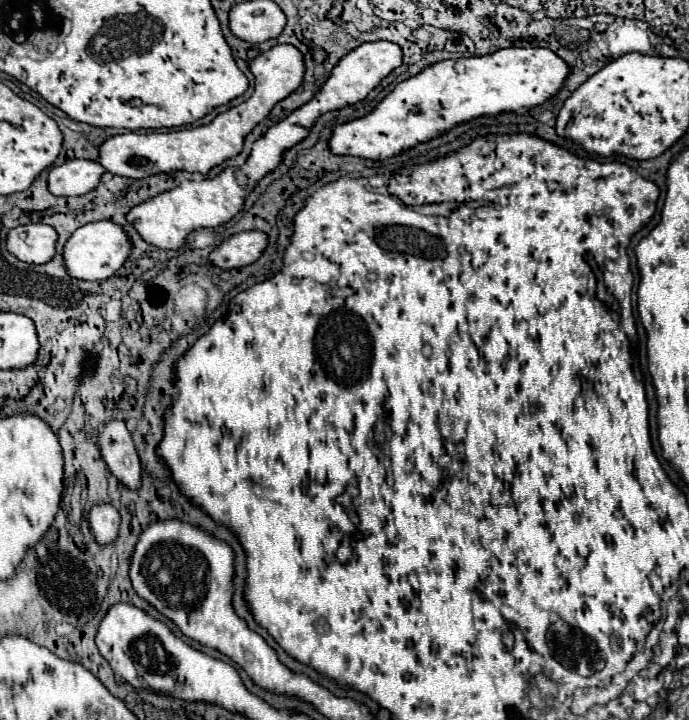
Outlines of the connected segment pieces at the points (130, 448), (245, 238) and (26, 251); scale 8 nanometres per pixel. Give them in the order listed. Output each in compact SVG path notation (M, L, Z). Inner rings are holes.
M122 420L108 422L100 430L98 444L104 462L108 464L110 472L118 478L118 482L132 490L138 490L142 478L142 466L126 424ZM128 452L130 452L130 460L128 460Z
M258 230L240 232L224 240L220 246L216 246L214 252L210 254L210 262L224 270L242 268L242 266L254 264L262 256L266 246L268 246L266 232L258 232Z
M26 224L12 228L8 234L8 250L26 264L46 264L56 254L58 234L46 224Z

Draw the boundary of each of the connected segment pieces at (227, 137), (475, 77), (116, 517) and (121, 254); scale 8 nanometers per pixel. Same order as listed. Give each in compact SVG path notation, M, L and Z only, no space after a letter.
M278 44L268 52L260 54L250 64L256 76L254 94L240 106L216 116L208 126L174 130L174 132L152 132L152 134L118 134L108 138L100 146L100 164L112 174L126 178L148 178L162 172L186 170L208 174L220 162L234 158L242 152L244 138L270 114L270 110L284 98L288 98L304 80L304 54L292 44Z
M504 48L488 56L472 56L472 58L458 58L458 60L444 60L434 66L428 66L420 74L412 76L406 82L400 82L376 108L364 118L352 120L348 124L336 126L330 138L332 154L346 154L358 156L364 160L386 160L398 156L422 142L430 142L454 126L462 122L470 122L480 116L498 116L502 112L526 114L530 108L536 108L548 102L566 82L570 74L570 66L552 50L548 48Z
M112 504L94 506L88 516L88 522L98 544L110 544L116 540L120 528L120 514Z
M102 220L84 224L72 234L72 238L64 246L64 260L68 264L68 274L76 276L78 280L106 280L122 268L130 252L132 240L124 232L124 228L112 220Z

